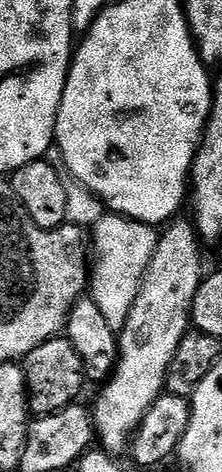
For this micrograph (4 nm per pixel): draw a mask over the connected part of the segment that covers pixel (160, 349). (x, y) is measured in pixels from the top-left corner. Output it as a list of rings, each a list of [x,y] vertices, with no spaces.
[[[174,219],[160,230],[155,247],[155,255],[147,267],[141,280],[139,295],[135,295],[135,303],[131,307],[131,315],[127,315],[127,323],[119,333],[117,346],[117,366],[108,381],[100,386],[101,394],[97,397],[97,406],[92,406],[95,437],[100,448],[106,453],[121,455],[130,448],[141,420],[147,411],[166,392],[165,376],[169,373],[171,359],[175,359],[175,351],[179,351],[179,343],[183,343],[186,333],[190,332],[193,319],[193,304],[203,280],[201,273],[201,245],[203,238],[192,220]]]

